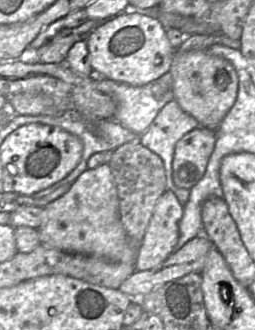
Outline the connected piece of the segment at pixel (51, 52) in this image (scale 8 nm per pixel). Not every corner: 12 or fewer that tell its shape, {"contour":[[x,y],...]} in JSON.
{"contour":[[107,21],[63,28],[27,58],[66,64],[70,48]]}

